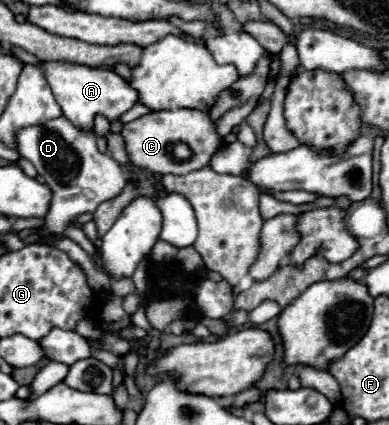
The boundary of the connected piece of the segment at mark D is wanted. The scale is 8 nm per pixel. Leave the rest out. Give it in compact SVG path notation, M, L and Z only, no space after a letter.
M64 118L50 120L42 126L24 128L16 140L20 156L36 166L38 174L54 192L50 210L44 216L46 224L38 230L38 234L62 234L76 216L84 212L94 212L102 202L116 198L124 190L124 184L128 184L128 178L122 172L120 164L98 150L96 134L80 132L80 128L68 124L68 120Z

